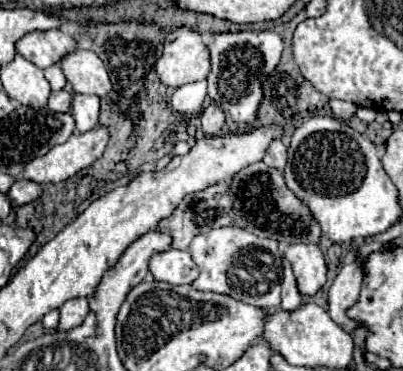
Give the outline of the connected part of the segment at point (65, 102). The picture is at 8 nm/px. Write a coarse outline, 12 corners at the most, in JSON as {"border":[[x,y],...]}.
{"border":[[53,91],[49,109],[69,111],[73,95],[69,91]]}

